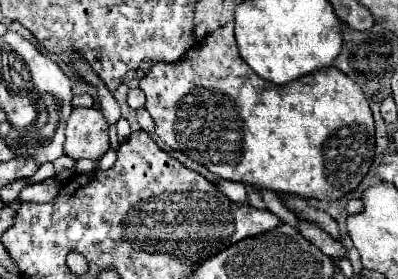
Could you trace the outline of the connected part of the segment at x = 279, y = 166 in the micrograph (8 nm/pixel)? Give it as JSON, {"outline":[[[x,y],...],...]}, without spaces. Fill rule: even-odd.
{"outline":[[[232,23],[212,31],[198,45],[194,43],[180,61],[152,65],[140,79],[140,89],[146,95],[144,109],[154,119],[154,133],[168,147],[182,151],[220,179],[304,199],[336,201],[354,191],[372,165],[374,119],[362,89],[334,67],[320,69],[286,85],[260,79],[240,59]]]}

